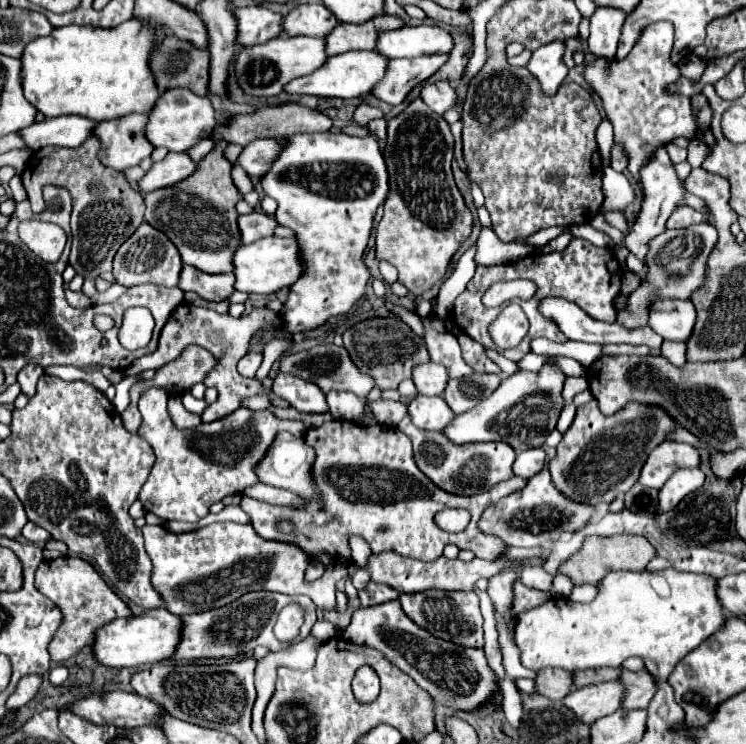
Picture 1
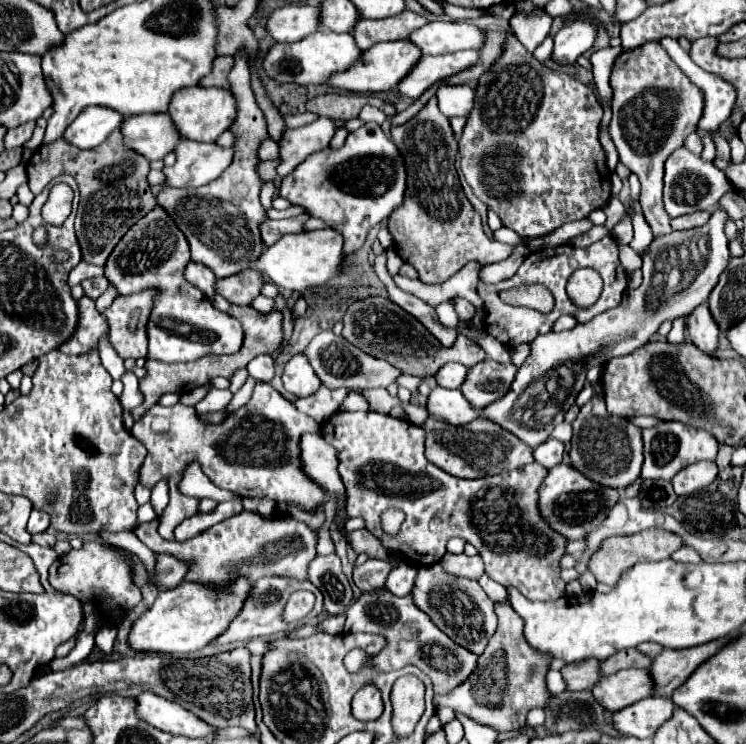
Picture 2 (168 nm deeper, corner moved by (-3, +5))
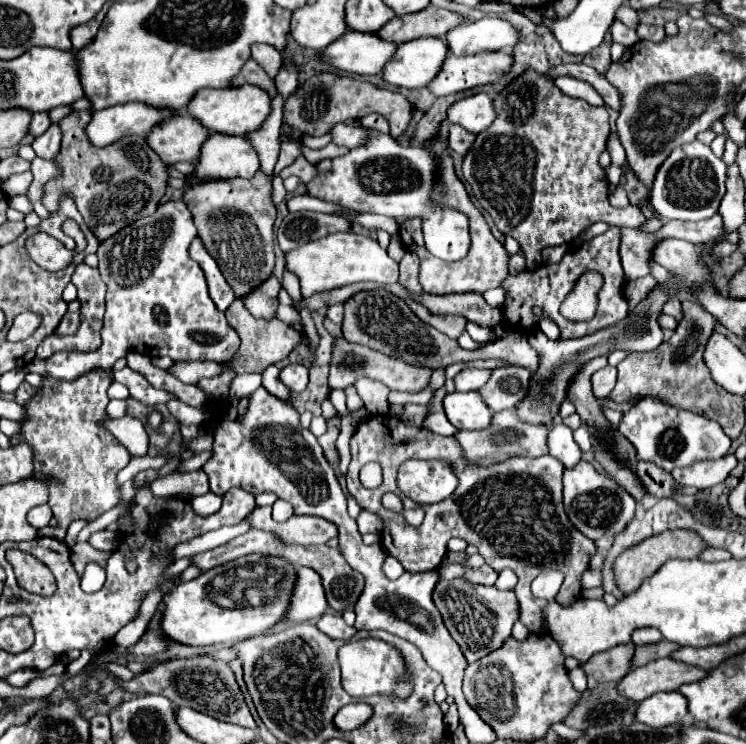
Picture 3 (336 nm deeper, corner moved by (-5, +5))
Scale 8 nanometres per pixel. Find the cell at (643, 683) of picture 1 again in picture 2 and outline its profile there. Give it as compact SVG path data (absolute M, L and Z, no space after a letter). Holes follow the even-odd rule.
M722 637L718 641L710 641L706 645L698 645L690 649L664 649L650 665L650 673L656 683L654 695L670 697L672 691L680 687L694 673L696 667L700 667L728 641L730 637Z

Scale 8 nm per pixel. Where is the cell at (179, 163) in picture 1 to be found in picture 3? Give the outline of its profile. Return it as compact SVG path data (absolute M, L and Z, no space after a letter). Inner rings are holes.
M212 133L208 141L200 147L200 157L192 165L192 173L186 175L188 181L210 179L210 177L242 177L250 179L260 169L256 151L244 137Z

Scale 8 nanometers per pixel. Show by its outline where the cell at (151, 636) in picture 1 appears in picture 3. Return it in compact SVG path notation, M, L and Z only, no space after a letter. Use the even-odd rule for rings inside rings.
M252 553L228 561L188 583L176 585L162 601L166 609L160 627L164 635L180 645L232 645L232 641L242 641L270 629L284 617L294 579L294 567L284 557Z

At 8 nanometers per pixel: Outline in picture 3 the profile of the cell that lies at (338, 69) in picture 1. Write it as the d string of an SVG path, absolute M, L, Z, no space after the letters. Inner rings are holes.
M416 39L398 45L396 57L382 69L382 79L394 87L424 87L446 59L444 39Z

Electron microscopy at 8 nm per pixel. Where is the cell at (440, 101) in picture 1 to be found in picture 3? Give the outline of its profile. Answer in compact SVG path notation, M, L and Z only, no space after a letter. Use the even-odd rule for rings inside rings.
M484 91L464 97L448 109L448 121L458 123L472 133L484 131L494 121L494 117L496 113L492 107L492 99Z

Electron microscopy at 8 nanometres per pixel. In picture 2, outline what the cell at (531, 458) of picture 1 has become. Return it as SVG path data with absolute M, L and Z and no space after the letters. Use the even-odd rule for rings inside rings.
M552 437L534 449L534 459L540 465L546 465L546 469L552 469L554 465L558 465L562 457L564 457L564 443Z

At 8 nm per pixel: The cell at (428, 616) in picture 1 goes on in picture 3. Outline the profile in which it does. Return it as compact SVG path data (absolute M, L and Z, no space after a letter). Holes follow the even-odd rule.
M464 577L452 581L440 579L432 593L432 601L438 607L446 629L450 631L452 639L460 645L468 663L474 663L480 657L498 649L510 637L512 625L518 619L518 601L512 591L506 593L496 589L494 585L474 585Z

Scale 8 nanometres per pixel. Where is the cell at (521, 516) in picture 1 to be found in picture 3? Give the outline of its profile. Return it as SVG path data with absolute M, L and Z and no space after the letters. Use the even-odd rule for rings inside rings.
M580 461L572 469L564 469L562 485L564 485L562 489L564 511L568 513L572 525L576 525L576 529L580 529L580 533L584 533L588 539L598 539L602 535L616 535L616 531L620 533L626 527L626 523L634 517L636 501L632 499L632 495L624 487L620 487L614 479L596 473L596 469L586 461Z

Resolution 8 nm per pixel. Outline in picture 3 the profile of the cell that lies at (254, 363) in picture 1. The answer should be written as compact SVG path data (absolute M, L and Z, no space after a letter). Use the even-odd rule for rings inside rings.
M270 365L268 369L264 369L264 373L262 373L262 387L266 391L270 391L272 395L284 399L284 401L290 401L290 395L288 395L290 391L280 381L280 369L276 365Z

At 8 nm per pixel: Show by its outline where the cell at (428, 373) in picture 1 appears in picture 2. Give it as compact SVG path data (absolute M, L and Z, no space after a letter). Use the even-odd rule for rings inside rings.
M450 363L450 365L444 365L434 377L440 387L458 389L466 381L466 375L468 375L468 367L458 365L458 363Z

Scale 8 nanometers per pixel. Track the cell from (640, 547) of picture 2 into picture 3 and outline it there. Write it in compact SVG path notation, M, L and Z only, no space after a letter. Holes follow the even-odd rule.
M672 529L672 531L664 531L658 535L652 535L644 541L640 541L638 545L626 549L624 553L620 553L614 561L614 579L616 585L622 593L632 593L640 587L642 579L646 579L648 575L656 573L660 569L660 565L668 559L696 559L698 553L706 547L706 543L702 541L702 537L694 531L686 531L686 529Z

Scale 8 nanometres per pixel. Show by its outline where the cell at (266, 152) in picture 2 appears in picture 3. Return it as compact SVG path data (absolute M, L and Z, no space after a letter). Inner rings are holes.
M282 143L280 145L280 155L278 155L278 163L274 167L274 173L278 175L284 167L288 167L296 157L300 155L300 147L296 143Z

